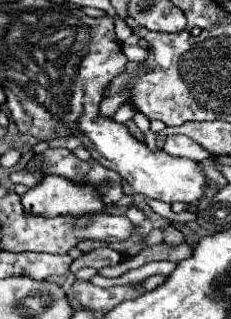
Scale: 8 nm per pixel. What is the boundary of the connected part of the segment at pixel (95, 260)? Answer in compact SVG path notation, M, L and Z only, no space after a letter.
M100 247L100 249L94 249L90 253L84 253L80 255L78 259L74 259L70 266L70 271L76 273L84 267L94 267L94 269L102 269L102 267L114 267L118 265L122 259L122 255L110 247Z

